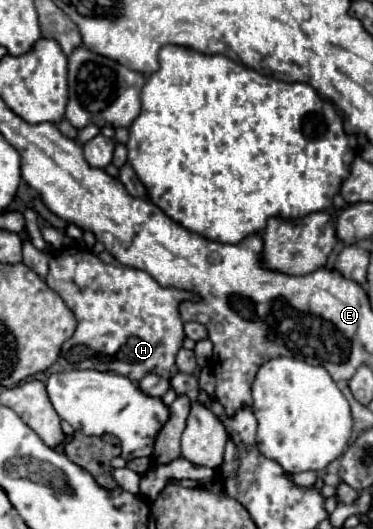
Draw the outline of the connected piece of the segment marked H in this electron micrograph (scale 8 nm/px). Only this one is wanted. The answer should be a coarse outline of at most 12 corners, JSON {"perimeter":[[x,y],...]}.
{"perimeter":[[89,251],[45,283],[77,319],[65,371],[171,379],[191,293]]}

